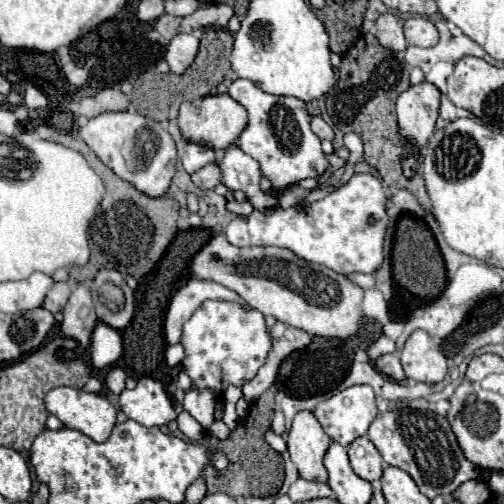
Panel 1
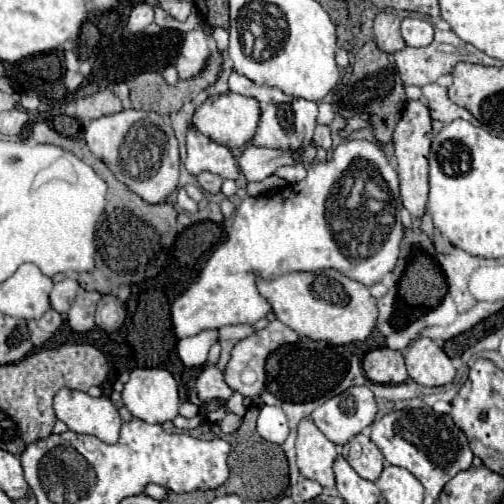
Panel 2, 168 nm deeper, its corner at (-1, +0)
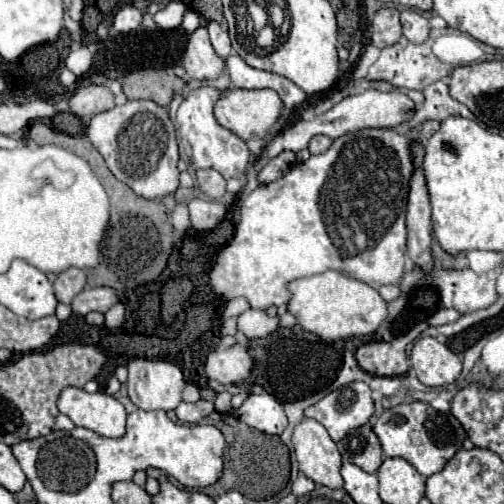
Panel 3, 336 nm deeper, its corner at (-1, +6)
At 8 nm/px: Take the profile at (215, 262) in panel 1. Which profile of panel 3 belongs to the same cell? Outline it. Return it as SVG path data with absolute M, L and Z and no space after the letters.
M327 270L323 274L295 280L289 284L289 290L293 294L289 312L297 318L303 330L319 334L319 338L328 342L373 334L387 318L387 302L379 292L341 272Z

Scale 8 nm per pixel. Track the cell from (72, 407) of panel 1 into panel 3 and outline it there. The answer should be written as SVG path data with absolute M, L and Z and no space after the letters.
M65 388L57 400L59 412L69 416L73 420L75 426L81 428L89 428L93 432L97 432L99 436L107 436L107 438L121 438L125 434L125 418L127 412L123 408L123 404L115 398L109 396L105 392L95 392L95 394L87 394L83 388Z

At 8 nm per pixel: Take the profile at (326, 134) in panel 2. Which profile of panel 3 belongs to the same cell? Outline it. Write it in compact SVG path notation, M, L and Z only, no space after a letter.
M315 136L315 138L309 140L309 146L307 148L309 148L311 154L323 154L331 146L331 142L333 140L327 138L327 136Z

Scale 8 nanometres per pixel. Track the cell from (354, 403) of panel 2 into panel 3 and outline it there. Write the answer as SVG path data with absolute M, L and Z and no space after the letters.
M351 382L309 406L305 416L321 422L327 428L331 440L339 442L349 430L367 424L373 416L371 390L365 382Z

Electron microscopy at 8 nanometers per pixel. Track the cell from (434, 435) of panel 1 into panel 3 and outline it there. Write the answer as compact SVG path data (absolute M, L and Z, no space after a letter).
M411 402L411 404L399 404L389 410L385 410L377 424L373 426L373 432L377 434L385 456L397 456L407 460L419 474L431 476L439 472L445 462L463 446L465 430L457 422L457 418L449 412L437 412L425 402Z

